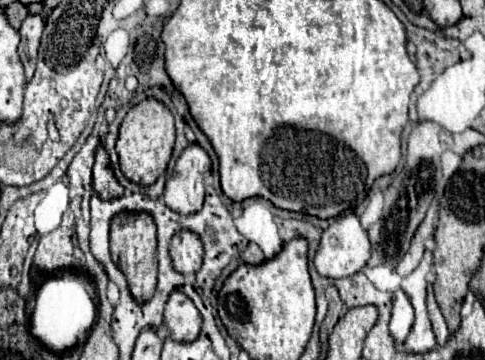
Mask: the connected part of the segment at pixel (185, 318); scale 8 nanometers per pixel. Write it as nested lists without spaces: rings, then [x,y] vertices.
[[[172,292],[164,310],[164,322],[172,340],[192,342],[200,334],[202,316],[184,292]]]

